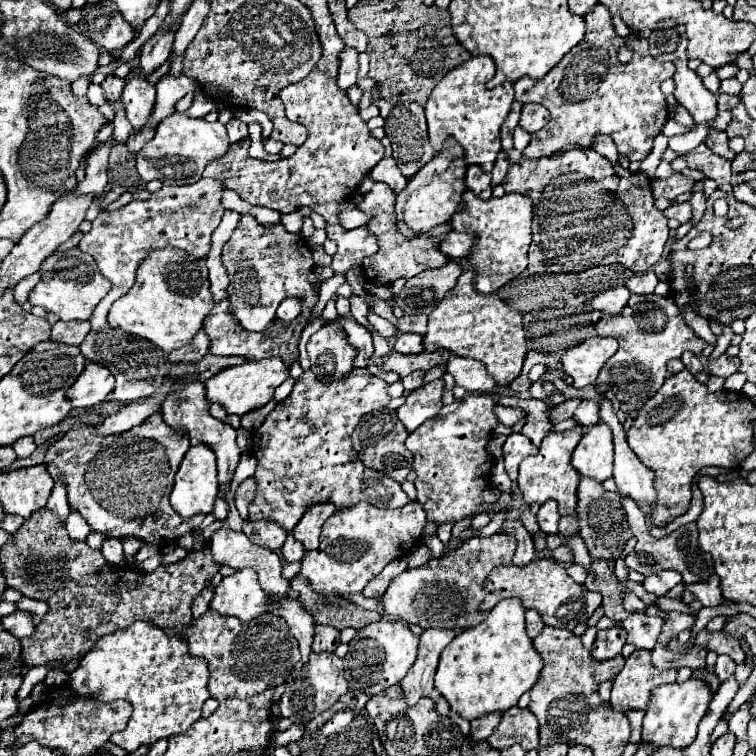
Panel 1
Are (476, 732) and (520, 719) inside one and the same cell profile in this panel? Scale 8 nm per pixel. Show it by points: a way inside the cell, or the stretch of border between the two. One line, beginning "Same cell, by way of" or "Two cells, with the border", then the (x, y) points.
Two cells, with the border (487, 740), (488, 736), (490, 736), (490, 734), (492, 734), (492, 732), (498, 727), (498, 724), (501, 720), (501, 713)

